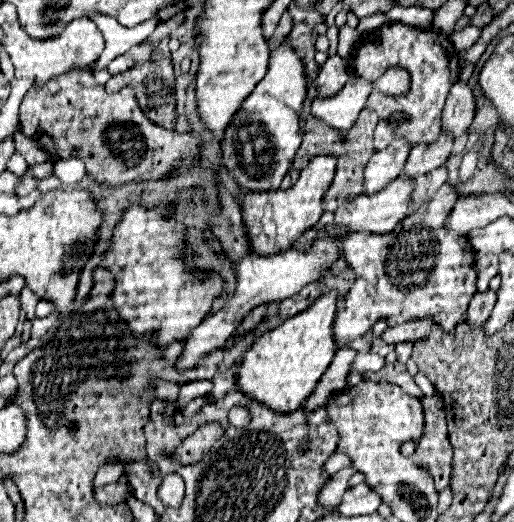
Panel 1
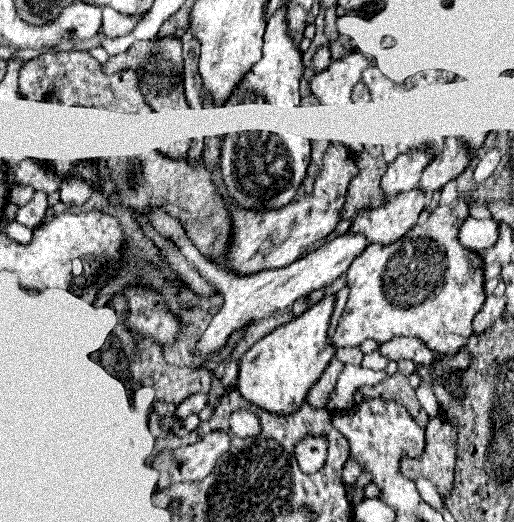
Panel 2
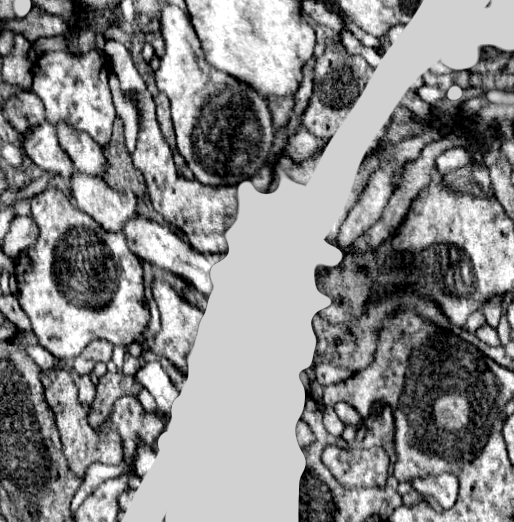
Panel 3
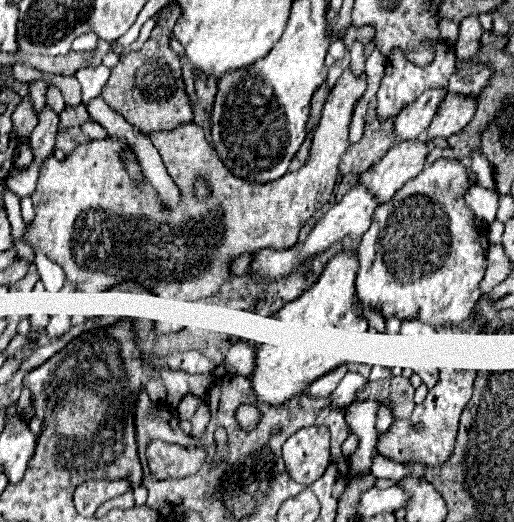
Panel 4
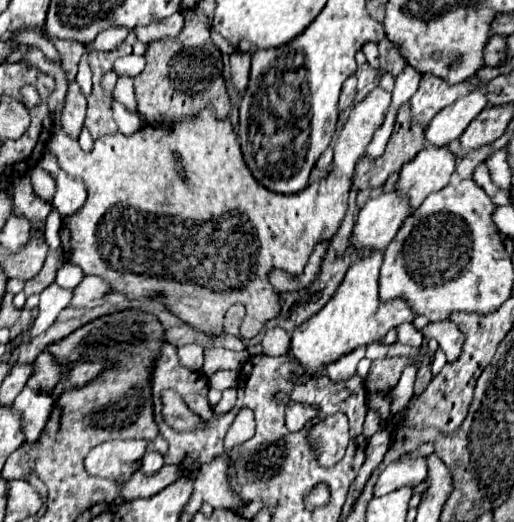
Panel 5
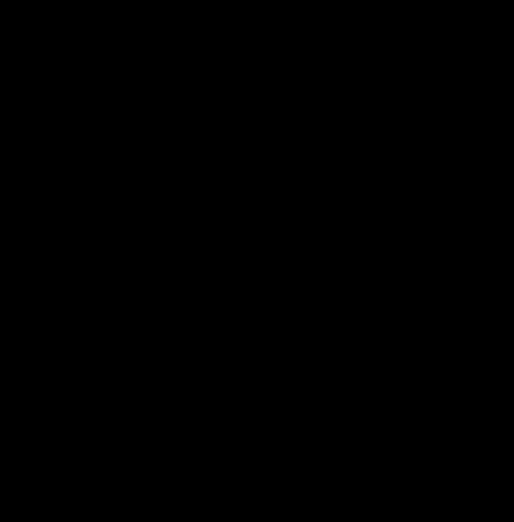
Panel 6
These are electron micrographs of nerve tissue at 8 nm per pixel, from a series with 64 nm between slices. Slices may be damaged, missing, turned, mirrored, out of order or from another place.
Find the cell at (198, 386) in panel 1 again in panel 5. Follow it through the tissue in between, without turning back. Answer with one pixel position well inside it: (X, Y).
(227, 378)

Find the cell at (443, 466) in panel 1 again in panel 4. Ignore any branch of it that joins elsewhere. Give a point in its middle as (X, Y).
(440, 415)

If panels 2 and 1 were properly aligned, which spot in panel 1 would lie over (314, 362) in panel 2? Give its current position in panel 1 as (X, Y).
(323, 352)

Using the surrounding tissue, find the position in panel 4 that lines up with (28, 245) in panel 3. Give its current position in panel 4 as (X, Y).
(469, 206)

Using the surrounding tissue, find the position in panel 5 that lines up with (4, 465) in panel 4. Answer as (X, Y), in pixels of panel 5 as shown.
(14, 426)

